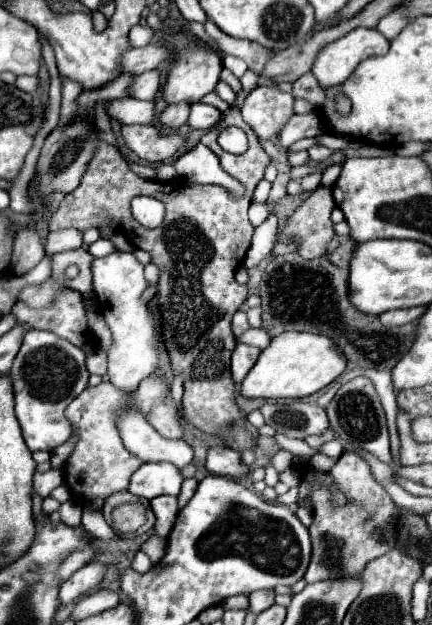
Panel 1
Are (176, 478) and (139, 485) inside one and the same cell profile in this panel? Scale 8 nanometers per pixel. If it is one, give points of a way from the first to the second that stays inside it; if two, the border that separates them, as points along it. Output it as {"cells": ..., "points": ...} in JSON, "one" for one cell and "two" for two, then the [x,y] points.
{"cells":"one","points":[[151,483]]}

